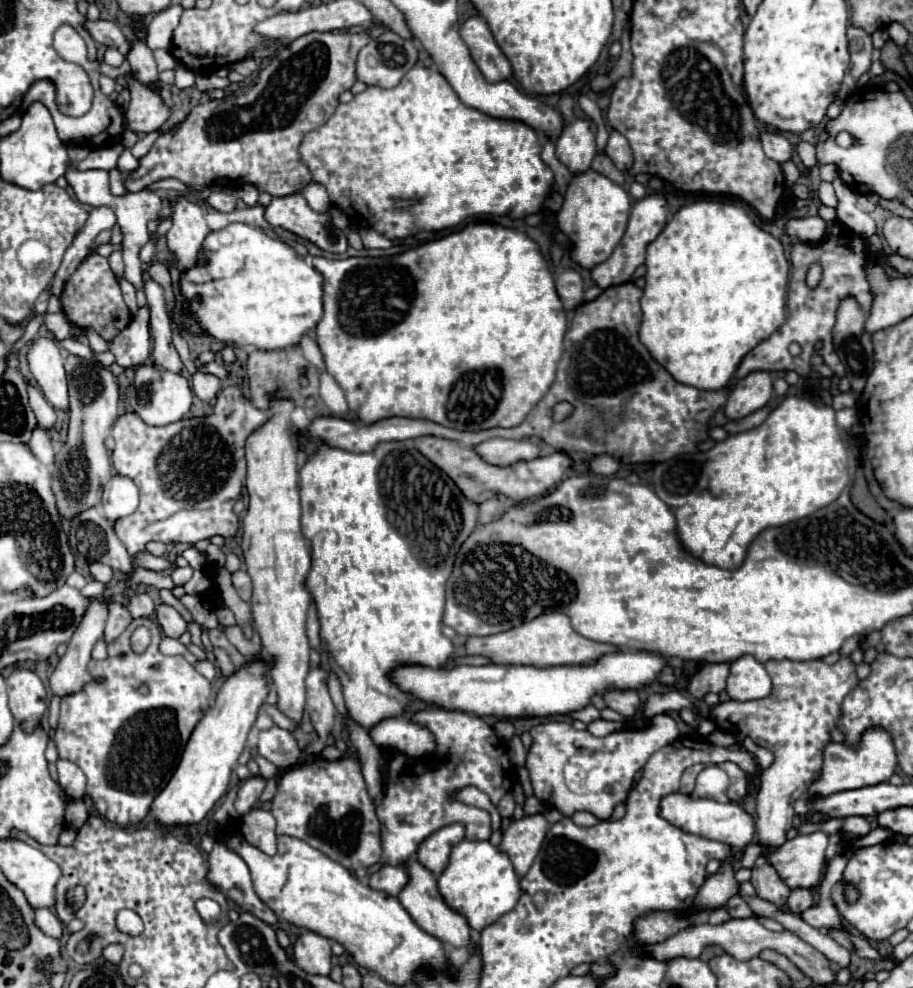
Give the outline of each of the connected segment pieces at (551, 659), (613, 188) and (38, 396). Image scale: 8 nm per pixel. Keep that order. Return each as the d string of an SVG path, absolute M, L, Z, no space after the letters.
M545 613L537 619L523 623L521 627L513 627L509 631L487 635L487 637L469 637L465 643L467 655L481 655L491 659L497 665L537 665L537 667L551 667L551 665L569 665L569 663L593 663L605 653L617 651L613 645L591 641L579 635L565 613Z
M593 169L573 175L569 189L565 193L563 207L557 213L557 223L561 231L567 233L567 237L571 239L573 243L571 255L581 267L593 269L605 259L609 259L609 255L621 241L621 235L625 233L629 209L631 209L631 203L629 203L629 195L625 193L625 189L613 183L611 179L607 179L605 175Z
M27 387L29 389L29 405L37 417L37 425L41 429L51 429L57 421L55 409L45 399L45 395L37 387Z

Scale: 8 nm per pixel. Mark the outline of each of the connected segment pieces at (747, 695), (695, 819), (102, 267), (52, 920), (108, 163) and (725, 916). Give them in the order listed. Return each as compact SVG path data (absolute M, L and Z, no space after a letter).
M743 655L731 663L725 691L735 701L763 699L771 693L771 679L759 661L751 655Z
M669 793L659 801L659 815L685 833L699 835L703 839L721 841L731 845L733 849L745 849L753 841L753 831L755 831L753 817L743 807L733 803L719 803L719 801L701 799L701 797L695 799L685 793Z
M91 255L89 259L85 259L79 265L79 269L73 273L71 281L65 285L61 303L63 303L63 311L65 311L67 319L73 325L77 325L81 329L93 327L105 341L111 341L113 335L117 335L117 331L121 331L123 327L127 327L131 323L131 315L123 301L119 281L115 279L107 259L101 255Z
M35 909L35 925L49 937L61 939L63 935L63 925L51 909Z
M111 145L111 147L101 147L101 149L95 149L89 153L87 159L79 161L77 163L77 169L85 171L85 169L113 169L117 165L117 159L123 151L123 145Z
M725 907L711 909L711 911L707 913L707 923L711 923L711 925L721 925L721 923L725 923L725 921L729 921L729 919L731 919L731 917L729 917L729 913L727 913Z

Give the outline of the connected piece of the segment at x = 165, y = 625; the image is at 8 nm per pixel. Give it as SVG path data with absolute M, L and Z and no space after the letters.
M165 603L159 605L157 607L157 619L159 619L159 625L167 637L179 639L185 633L187 623L171 605L165 605Z

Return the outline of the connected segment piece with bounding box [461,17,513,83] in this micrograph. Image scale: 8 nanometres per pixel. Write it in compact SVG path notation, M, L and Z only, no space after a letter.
M471 17L461 27L461 37L467 43L473 61L481 69L487 81L505 81L511 77L511 63L497 47L485 19Z

